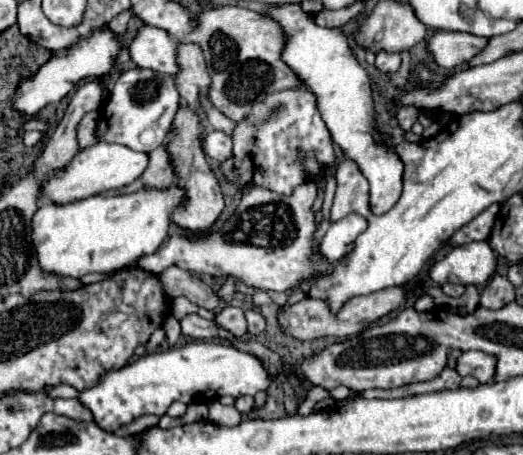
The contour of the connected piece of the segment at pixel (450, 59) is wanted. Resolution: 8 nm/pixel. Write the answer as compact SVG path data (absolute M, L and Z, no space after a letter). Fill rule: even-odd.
M439 30L429 40L429 52L435 56L435 62L441 68L457 70L465 68L469 64L469 58L485 50L487 44L489 38L477 38L475 34L465 34L465 32Z

